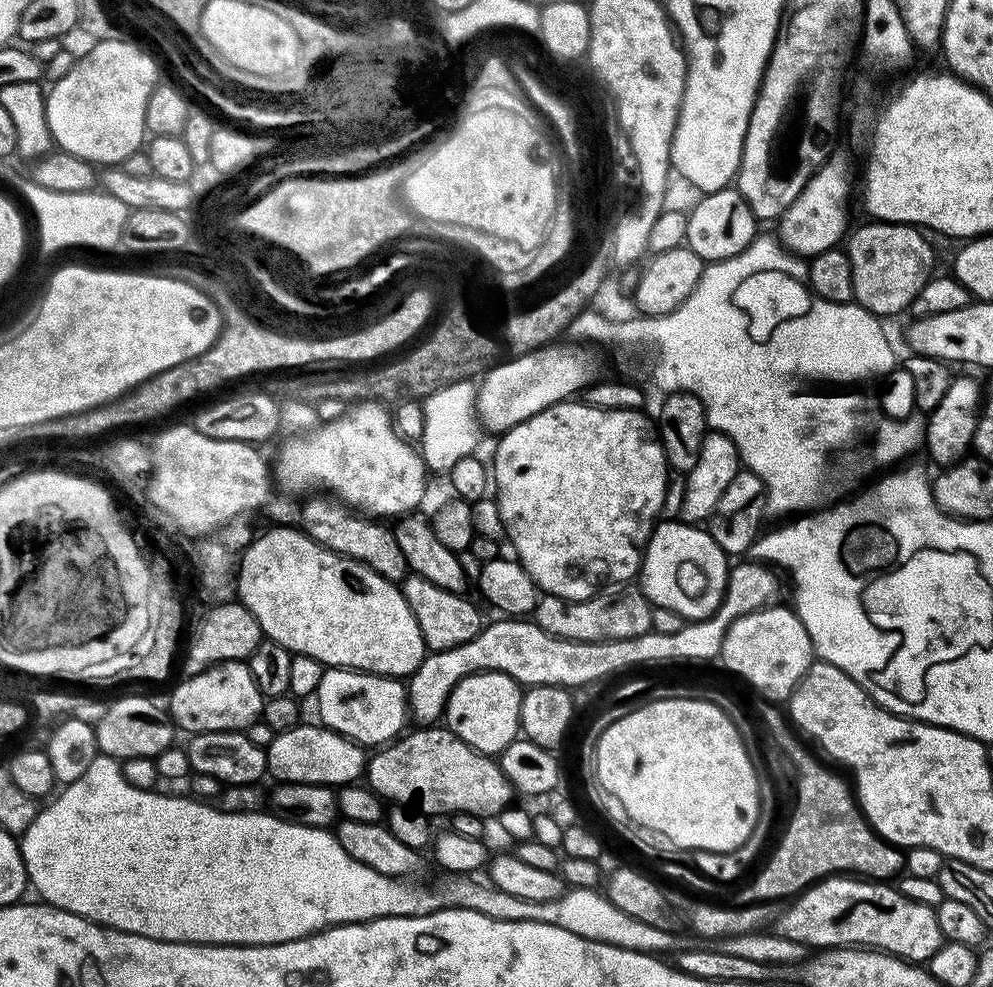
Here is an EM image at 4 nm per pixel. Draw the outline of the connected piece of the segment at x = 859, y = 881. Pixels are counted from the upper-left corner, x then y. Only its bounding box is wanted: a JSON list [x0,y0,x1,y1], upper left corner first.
[774,878,946,962]

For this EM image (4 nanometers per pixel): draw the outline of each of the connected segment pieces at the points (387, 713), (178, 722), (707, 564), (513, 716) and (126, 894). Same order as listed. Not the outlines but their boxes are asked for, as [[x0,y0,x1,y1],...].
[[314,668,409,746],[166,660,266,734],[638,522,730,621],[443,672,522,754],[18,754,446,946]]

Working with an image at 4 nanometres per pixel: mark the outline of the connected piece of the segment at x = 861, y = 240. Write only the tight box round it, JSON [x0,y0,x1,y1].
[846,223,934,318]

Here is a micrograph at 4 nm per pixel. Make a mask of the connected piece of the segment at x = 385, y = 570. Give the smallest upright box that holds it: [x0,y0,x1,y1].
[303,500,410,581]

